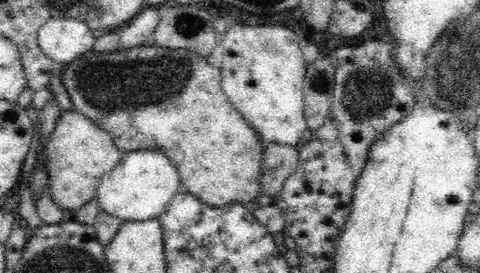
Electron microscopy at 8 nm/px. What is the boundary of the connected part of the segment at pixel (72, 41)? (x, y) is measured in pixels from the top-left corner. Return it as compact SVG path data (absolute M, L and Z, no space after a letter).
M51 16L39 29L37 41L41 51L53 62L66 65L73 58L89 51L95 45L93 28L77 18Z

